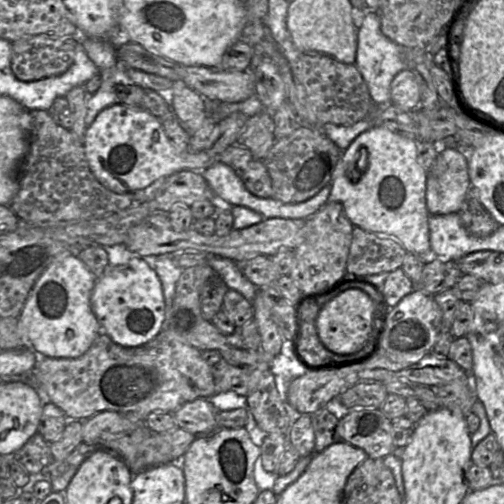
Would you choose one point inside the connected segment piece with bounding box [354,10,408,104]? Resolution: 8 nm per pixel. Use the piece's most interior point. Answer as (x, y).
(378, 59)

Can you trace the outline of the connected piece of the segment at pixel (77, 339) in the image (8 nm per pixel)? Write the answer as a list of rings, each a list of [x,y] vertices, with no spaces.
[[[59,254],[35,282],[19,315],[18,327],[26,348],[54,358],[77,358],[84,354],[98,334],[103,332],[90,303],[95,282],[95,275],[79,257],[71,254]]]

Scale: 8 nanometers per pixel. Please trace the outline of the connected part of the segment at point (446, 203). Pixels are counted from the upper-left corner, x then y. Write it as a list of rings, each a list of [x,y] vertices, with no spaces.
[[[441,147],[427,172],[426,206],[429,214],[457,213],[470,187],[465,157],[455,147]]]

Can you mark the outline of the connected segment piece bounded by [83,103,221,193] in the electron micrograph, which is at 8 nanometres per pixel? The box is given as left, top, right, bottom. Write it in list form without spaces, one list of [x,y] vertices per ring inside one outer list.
[[[119,103],[103,109],[97,115],[86,130],[83,146],[97,180],[116,193],[145,189],[159,178],[183,170],[202,172],[221,161],[221,154],[208,155],[206,151],[178,149],[166,135],[159,118],[146,110]]]

